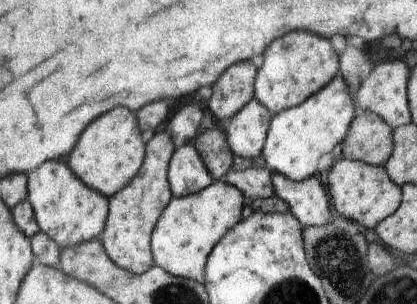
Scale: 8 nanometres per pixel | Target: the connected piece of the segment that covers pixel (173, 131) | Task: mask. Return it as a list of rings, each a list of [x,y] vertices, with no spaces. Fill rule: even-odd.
[[[198,104],[184,105],[168,123],[168,134],[176,148],[188,144],[198,133],[204,113]]]

